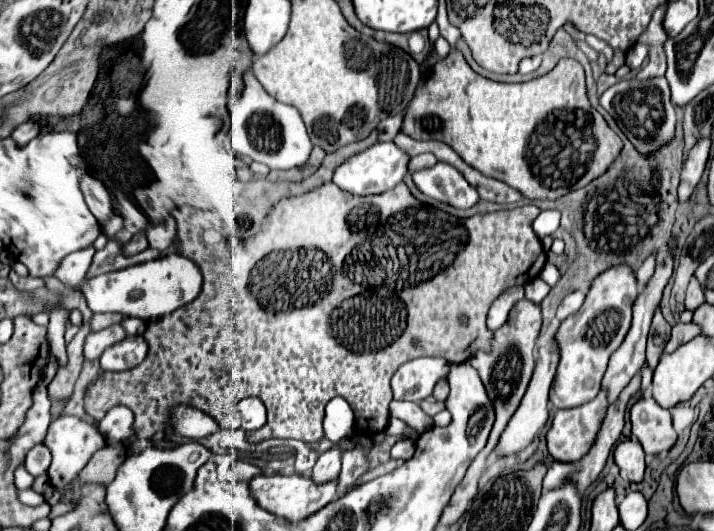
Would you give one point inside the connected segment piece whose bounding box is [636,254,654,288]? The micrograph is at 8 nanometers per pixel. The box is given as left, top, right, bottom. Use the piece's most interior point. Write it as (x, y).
(647, 268)

